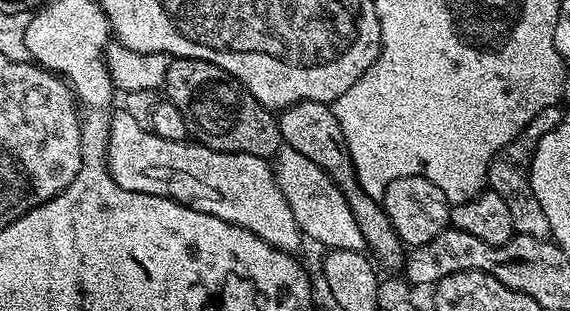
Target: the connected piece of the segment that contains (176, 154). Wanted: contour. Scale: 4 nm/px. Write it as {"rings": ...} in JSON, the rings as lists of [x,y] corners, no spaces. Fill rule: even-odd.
{"rings":[[[124,109],[117,110],[107,131],[107,170],[126,191],[160,195],[186,207],[221,217],[288,253],[298,252],[301,232],[289,209],[289,201],[275,180],[272,164],[249,153],[214,151],[198,141],[165,141],[144,124],[133,121]]]}

